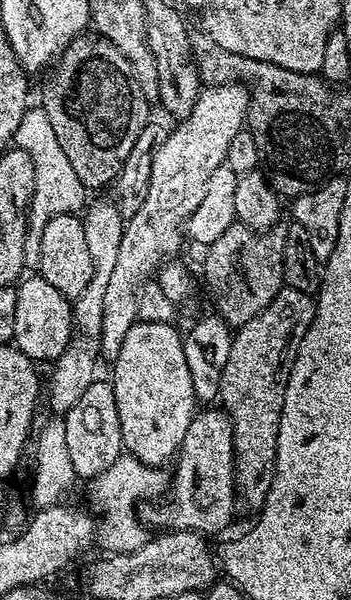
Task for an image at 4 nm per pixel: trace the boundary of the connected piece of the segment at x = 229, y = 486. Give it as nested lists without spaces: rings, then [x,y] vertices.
[[[210,406],[205,410],[195,415],[180,449],[180,459],[190,464],[194,479],[192,502],[196,506],[196,518],[190,520],[189,529],[201,534],[220,531],[233,518],[236,505],[234,424],[221,407]]]

